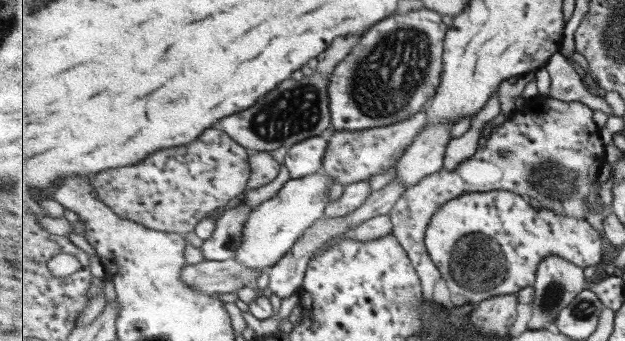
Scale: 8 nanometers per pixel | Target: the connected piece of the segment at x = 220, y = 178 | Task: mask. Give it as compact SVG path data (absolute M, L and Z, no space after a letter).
M208 128L204 135L188 146L160 150L132 166L112 168L100 172L93 182L96 194L104 204L116 210L118 216L132 219L138 224L159 232L178 233L187 236L194 233L200 220L209 218L240 201L251 179L251 151L236 142L224 129Z

